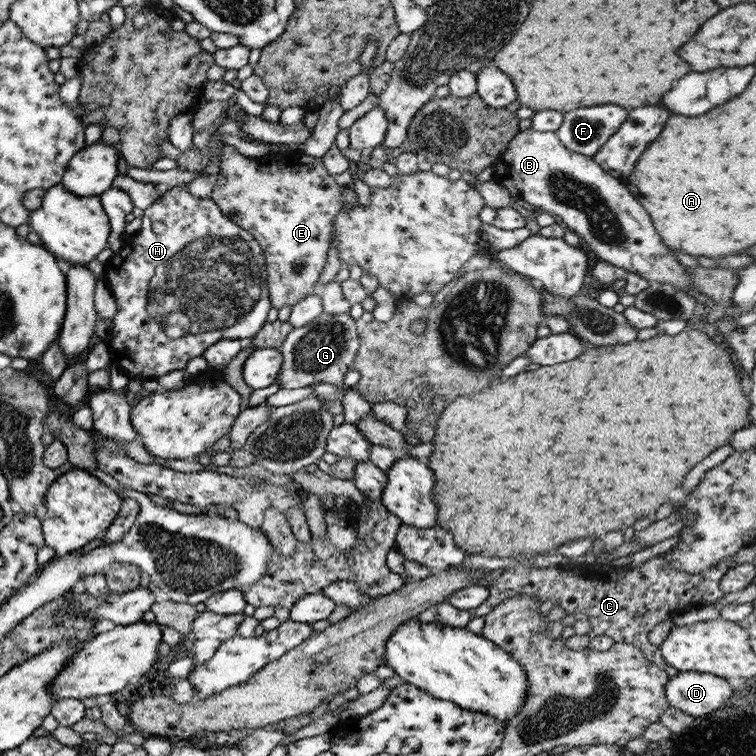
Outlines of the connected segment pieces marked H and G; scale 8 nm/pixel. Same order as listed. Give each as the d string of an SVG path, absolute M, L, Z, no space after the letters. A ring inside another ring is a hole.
M182 184L166 189L152 206L149 206L141 217L142 225L140 230L127 237L124 246L118 249L105 263L104 280L118 306L118 311L112 317L113 327L108 332L108 337L103 341L110 350L110 366L116 366L118 370L129 379L138 379L141 382L149 379L162 377L173 371L185 369L190 358L196 358L215 342L226 339L242 339L254 337L258 330L266 324L266 316L270 312L269 288L267 287L267 267L265 256L260 243L241 226L234 224L221 210L212 198L196 198L188 192L188 185Z
M349 312L322 313L307 325L293 328L279 348L284 363L276 383L281 389L303 388L316 382L335 384L338 387L335 400L342 401L343 397L353 390L352 386L344 385L344 376L351 369L360 348L360 328L361 324L354 321Z

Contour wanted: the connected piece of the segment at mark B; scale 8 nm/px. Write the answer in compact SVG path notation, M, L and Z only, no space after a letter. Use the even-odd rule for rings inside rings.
M533 128L518 131L492 165L494 182L505 186L510 196L518 203L538 212L547 212L564 228L582 236L598 260L642 276L647 281L672 283L686 293L691 289L696 290L694 282L686 274L686 267L677 260L674 250L670 250L661 242L648 211L630 193L626 183L610 176L593 157L568 150L555 132L538 132Z

